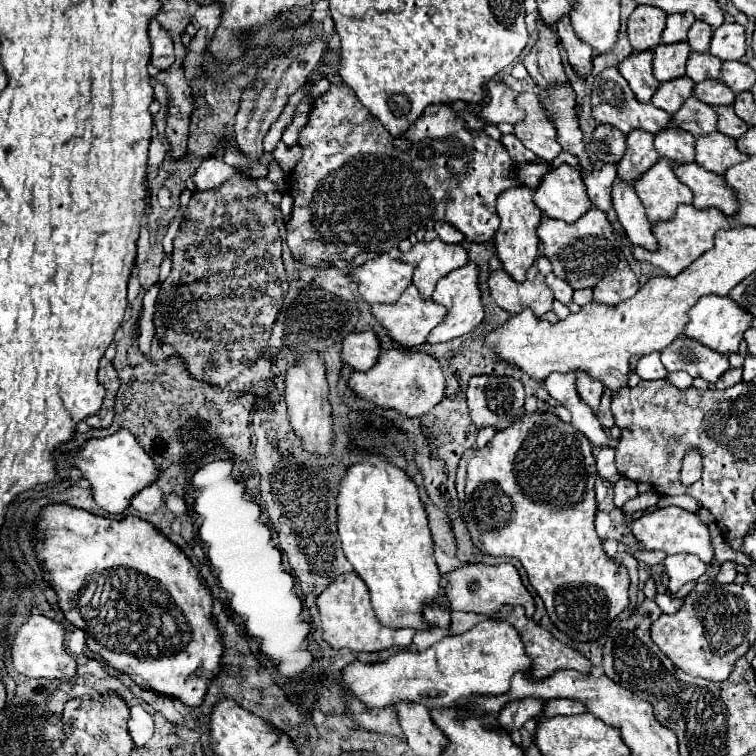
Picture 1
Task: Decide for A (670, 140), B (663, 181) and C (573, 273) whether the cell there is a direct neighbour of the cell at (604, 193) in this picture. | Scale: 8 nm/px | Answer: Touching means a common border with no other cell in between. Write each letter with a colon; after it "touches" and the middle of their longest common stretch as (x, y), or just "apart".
A: apart
B: apart
C: touches (606, 215)

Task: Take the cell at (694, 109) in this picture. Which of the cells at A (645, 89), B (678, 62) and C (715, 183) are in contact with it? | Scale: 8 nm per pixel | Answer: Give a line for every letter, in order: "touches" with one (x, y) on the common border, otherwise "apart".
A: apart
B: apart
C: apart

